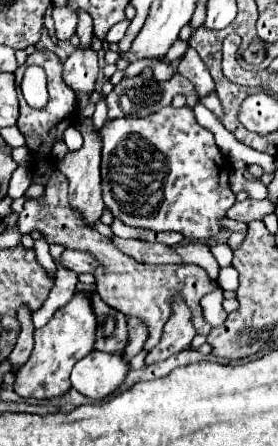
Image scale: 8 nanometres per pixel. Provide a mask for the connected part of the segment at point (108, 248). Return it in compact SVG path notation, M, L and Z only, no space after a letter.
M59 171L49 179L45 195L47 195L45 197L47 203L25 201L25 209L21 211L19 221L17 221L19 231L31 233L33 229L39 229L49 243L61 243L71 249L83 249L83 251L93 253L99 261L99 267L93 273L95 281L97 281L97 293L109 307L125 313L127 317L137 317L147 325L149 337L145 341L145 351L149 351L151 347L155 347L159 343L159 337L163 335L163 325L171 317L171 301L177 295L191 309L191 315L193 315L191 319L193 319L195 331L199 335L207 335L211 331L211 325L205 321L199 301L203 295L215 291L219 285L209 279L209 275L203 267L191 265L191 263L145 265L145 263L139 263L133 257L121 253L111 241L107 241L107 237L97 233L91 225L87 225L87 221L83 221L83 213L75 213L75 209L71 209L67 177L63 177L63 173L59 173Z

